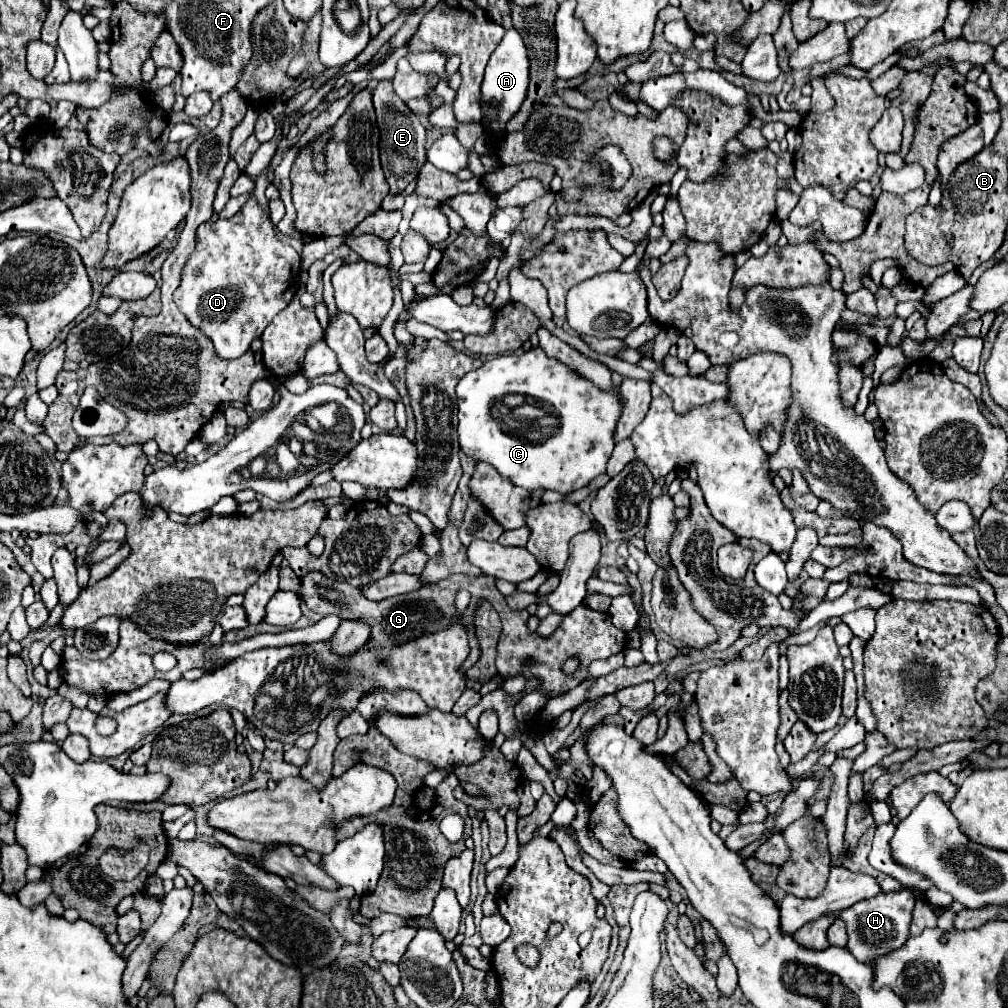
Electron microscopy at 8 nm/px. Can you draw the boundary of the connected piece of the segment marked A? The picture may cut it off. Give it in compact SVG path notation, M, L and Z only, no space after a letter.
M509 29L505 33L505 37L501 39L499 47L493 51L489 65L485 69L485 79L481 85L481 103L493 103L501 109L499 115L493 119L491 129L493 131L503 131L505 127L505 119L509 119L509 115L515 115L517 109L521 107L525 95L527 95L527 85L529 85L529 59L527 59L527 49L525 43L519 35L517 29Z

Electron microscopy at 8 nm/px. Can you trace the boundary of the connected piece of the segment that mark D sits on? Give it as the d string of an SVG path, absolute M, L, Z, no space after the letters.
M255 191L249 193L249 201L241 211L229 219L207 221L197 229L197 247L185 265L181 285L175 291L175 303L191 321L193 327L201 329L215 345L217 355L223 359L235 359L243 355L251 341L263 333L263 329L273 321L273 317L289 305L299 289L301 257L299 253L283 243L267 215L267 211L257 203Z

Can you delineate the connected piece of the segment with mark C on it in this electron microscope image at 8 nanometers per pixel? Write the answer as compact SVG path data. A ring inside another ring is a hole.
M541 347L521 355L497 355L485 361L483 367L467 373L457 383L457 409L461 451L475 461L491 463L503 477L529 491L553 489L571 493L585 487L605 471L605 463L615 447L613 431L619 419L617 393L605 393L585 377L573 375L563 363L549 359Z

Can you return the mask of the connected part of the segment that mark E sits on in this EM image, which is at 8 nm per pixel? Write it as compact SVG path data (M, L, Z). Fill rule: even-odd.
M391 79L379 81L379 85L373 91L373 105L377 113L377 125L381 129L381 167L387 177L387 183L391 187L391 195L399 195L405 191L405 187L417 177L419 169L425 163L425 139L427 131L417 119L417 115L407 107L401 97L397 97L393 89Z

